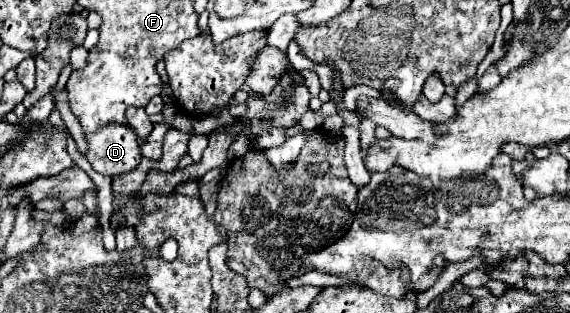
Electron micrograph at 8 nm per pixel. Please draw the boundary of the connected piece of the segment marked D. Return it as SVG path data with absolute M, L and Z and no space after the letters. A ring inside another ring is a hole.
M106 125L88 137L88 161L102 175L124 175L138 167L142 155L138 135L128 125Z

